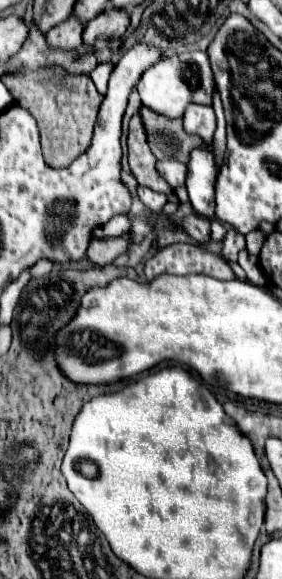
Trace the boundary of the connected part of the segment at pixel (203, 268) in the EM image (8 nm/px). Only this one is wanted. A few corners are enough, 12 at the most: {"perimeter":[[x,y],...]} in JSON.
{"perimeter":[[200,245],[160,249],[144,265],[148,281],[164,273],[234,279],[222,257]]}

